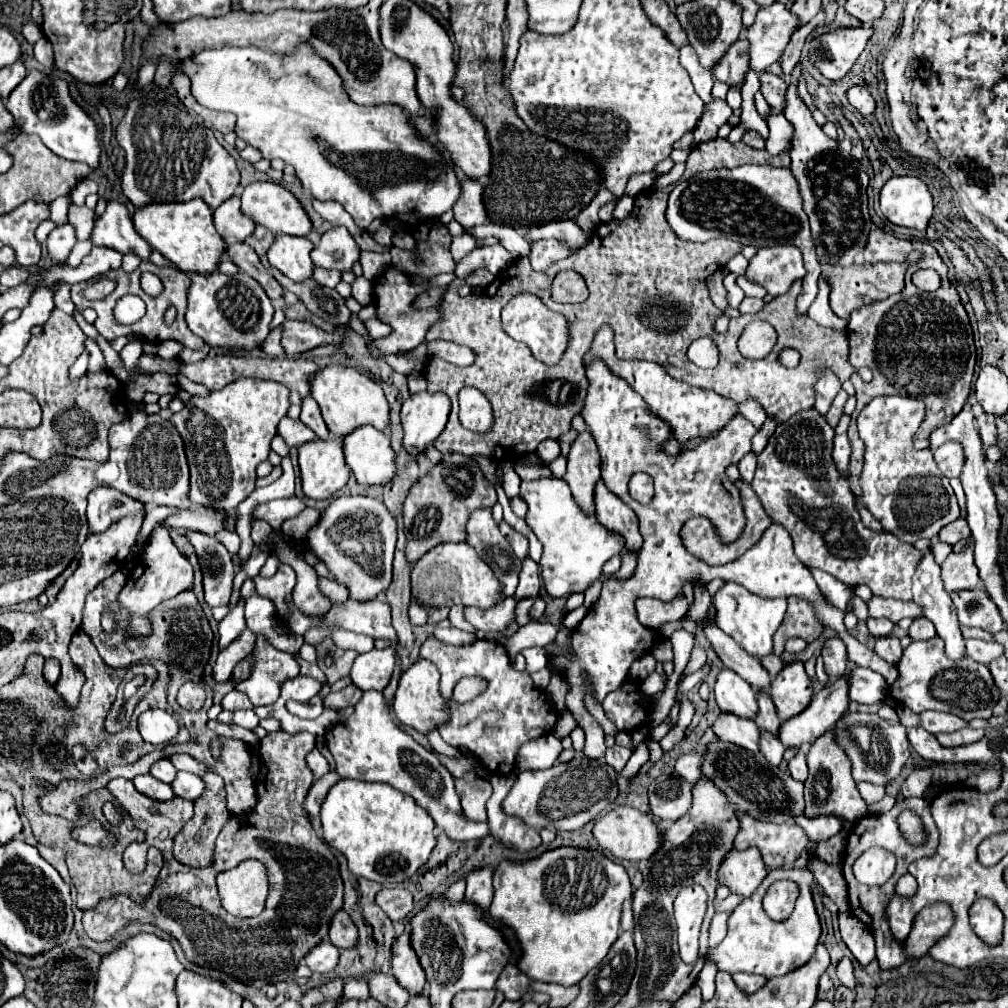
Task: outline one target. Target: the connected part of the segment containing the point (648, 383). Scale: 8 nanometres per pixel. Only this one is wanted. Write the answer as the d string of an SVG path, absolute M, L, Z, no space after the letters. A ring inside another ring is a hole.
M603 326L591 345L591 350L585 354L583 364L591 364L593 360L603 360L611 372L619 378L623 378L635 392L643 396L643 400L649 404L651 412L659 418L667 420L675 432L675 438L679 442L687 442L689 438L707 438L713 432L721 430L733 416L737 416L739 408L735 402L729 402L727 398L719 396L713 390L695 388L685 382L677 382L671 378L663 366L653 362L639 362L639 360L619 360L615 356L615 344L613 344L613 330L609 326Z

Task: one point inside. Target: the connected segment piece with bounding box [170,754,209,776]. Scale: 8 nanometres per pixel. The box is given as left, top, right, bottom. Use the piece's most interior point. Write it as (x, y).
(183, 762)

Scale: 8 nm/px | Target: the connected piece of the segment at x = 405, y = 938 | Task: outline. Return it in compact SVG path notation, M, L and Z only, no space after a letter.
M403 932L393 942L393 958L391 958L391 972L409 994L425 994L425 972L417 960L417 954L411 948L409 932Z

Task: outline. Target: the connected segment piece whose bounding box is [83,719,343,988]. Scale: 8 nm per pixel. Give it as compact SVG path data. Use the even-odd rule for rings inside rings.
M209 720L207 724L219 738L241 738L249 745L259 746L259 765L260 769L255 777L255 789L257 793L257 806L253 810L253 814L247 816L237 816L231 818L229 824L221 830L219 838L215 840L215 850L213 850L213 864L207 868L191 868L185 866L181 862L177 862L173 858L173 838L179 834L179 830L193 818L194 803L183 798L173 798L169 802L155 802L151 798L145 798L143 794L137 794L135 786L131 780L111 780L107 784L107 790L117 798L117 802L121 804L123 810L127 810L135 822L137 828L145 830L147 834L147 844L157 846L165 856L165 864L163 870L159 872L159 878L151 890L151 894L147 896L147 902L143 906L135 904L133 900L129 902L127 896L113 896L109 900L103 900L97 904L95 910L85 912L83 916L83 926L85 932L91 940L95 942L107 942L111 940L119 930L123 930L125 926L133 924L133 922L143 922L143 924L155 924L157 928L161 928L163 932L167 932L169 936L173 936L175 940L179 940L185 958L201 968L213 968L219 970L223 974L233 976L237 982L253 986L253 988L261 988L265 984L279 984L289 980L289 976L297 970L299 962L303 960L303 956L309 954L309 950L313 946L317 946L323 938L327 938L329 932L329 918L333 918L333 914L337 910L343 908L343 880L339 876L339 864L337 858L333 856L333 852L329 850L329 846L315 834L311 820L307 818L303 808L303 802L309 792L309 786L313 784L313 772L309 770L305 758L307 754L315 748L315 736L309 732L299 732L299 734L287 734L284 731L268 733L260 743L260 739L250 730L235 726L233 724L223 724L219 720ZM286 790L293 792L296 790L295 798L289 800ZM247 858L257 858L259 862L265 864L267 868L267 876L269 876L269 896L267 896L267 906L265 912L261 912L257 918L237 918L231 916L229 912L225 912L225 908L221 906L219 894L217 894L217 884L215 878L219 872L229 870L233 866L237 866L241 860Z

